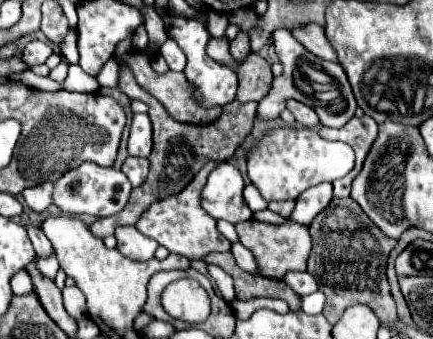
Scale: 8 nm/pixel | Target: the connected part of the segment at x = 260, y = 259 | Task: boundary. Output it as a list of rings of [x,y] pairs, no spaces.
[[[287,219],[281,225],[261,223],[261,221],[241,221],[235,225],[239,241],[255,255],[255,261],[265,277],[281,279],[287,271],[305,271],[307,257],[311,253],[311,237],[309,229],[305,225],[299,225],[291,219]]]

